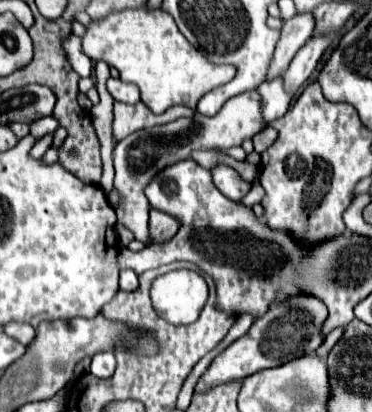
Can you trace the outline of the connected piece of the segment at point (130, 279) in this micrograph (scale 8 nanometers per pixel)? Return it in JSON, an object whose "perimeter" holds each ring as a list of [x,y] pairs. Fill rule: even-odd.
{"perimeter":[[[132,269],[120,271],[120,289],[124,289],[124,291],[136,291],[138,289],[138,275]]]}

